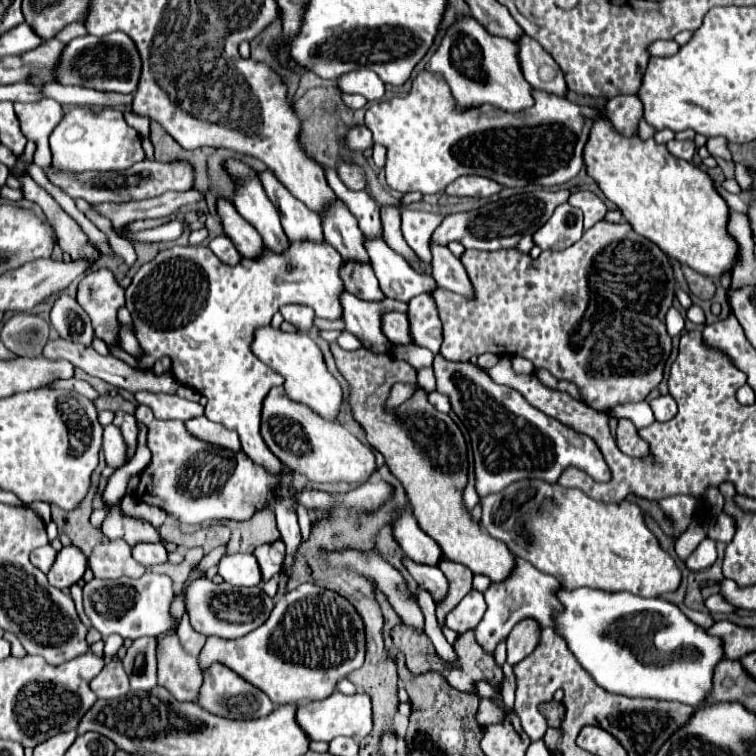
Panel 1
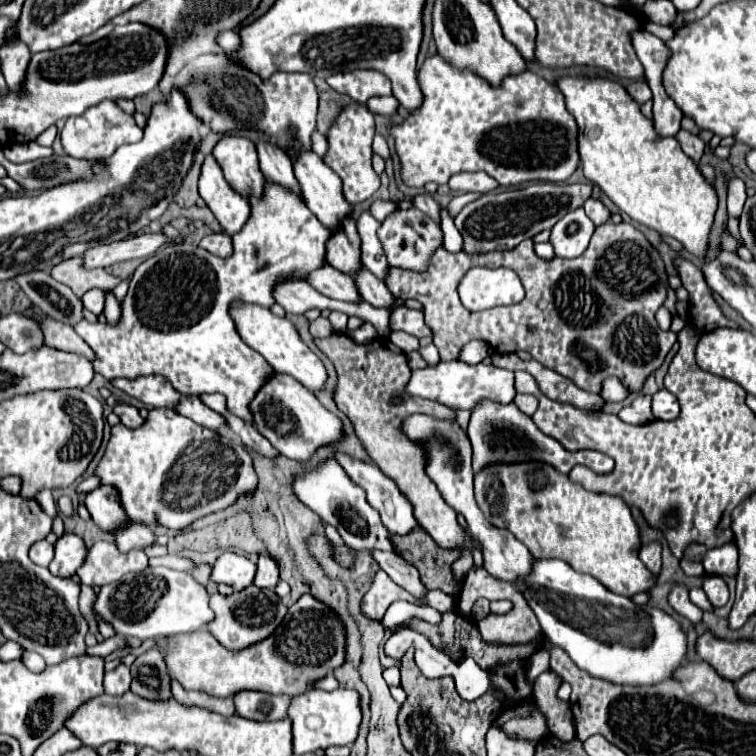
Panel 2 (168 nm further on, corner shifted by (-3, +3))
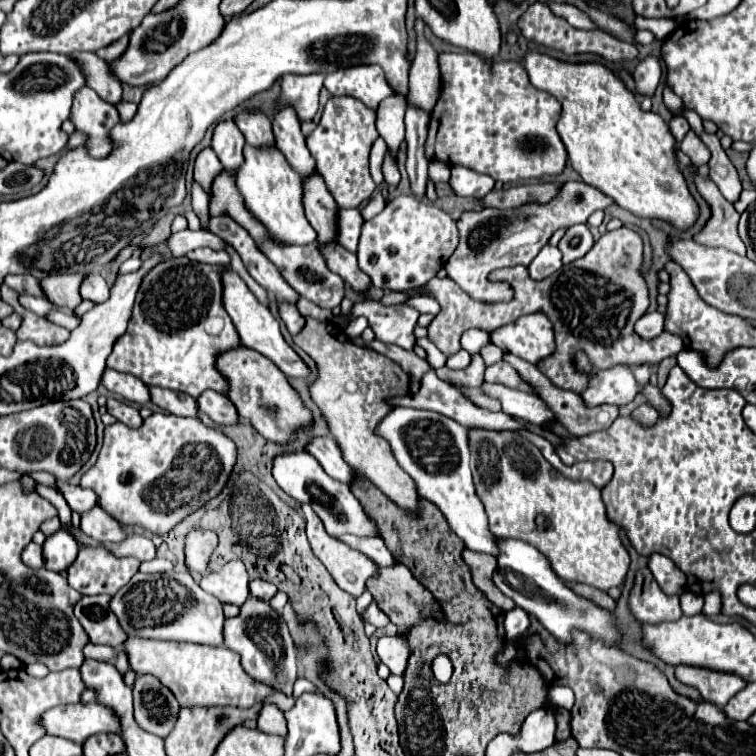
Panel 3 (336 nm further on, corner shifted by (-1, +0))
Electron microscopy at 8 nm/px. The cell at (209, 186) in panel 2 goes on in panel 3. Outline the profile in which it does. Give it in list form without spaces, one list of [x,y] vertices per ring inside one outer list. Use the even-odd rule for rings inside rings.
[[[211,147],[203,149],[197,159],[195,159],[195,179],[205,187],[205,191],[211,191],[211,181],[215,179],[217,173],[223,171],[223,165],[219,157],[213,153]]]

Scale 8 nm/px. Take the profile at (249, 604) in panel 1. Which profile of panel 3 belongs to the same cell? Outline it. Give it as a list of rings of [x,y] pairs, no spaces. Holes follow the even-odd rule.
[[[249,597],[241,607],[239,617],[225,621],[225,647],[241,655],[241,665],[253,679],[285,693],[287,697],[293,693],[293,683],[297,679],[295,643],[289,635],[287,623],[267,601]]]

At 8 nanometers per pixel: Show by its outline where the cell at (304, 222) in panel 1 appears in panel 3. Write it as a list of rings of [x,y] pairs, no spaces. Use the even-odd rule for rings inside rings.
[[[239,111],[235,115],[235,123],[249,145],[265,147],[275,141],[271,131],[271,121],[263,111]]]

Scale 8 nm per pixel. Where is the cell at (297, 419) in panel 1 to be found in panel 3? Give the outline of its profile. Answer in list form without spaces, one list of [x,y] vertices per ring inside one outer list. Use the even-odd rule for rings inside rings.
[[[239,345],[237,349],[225,351],[217,357],[217,371],[221,371],[229,381],[227,397],[235,405],[237,415],[249,421],[265,439],[289,443],[295,439],[297,427],[311,423],[311,411],[301,403],[297,391],[287,383],[287,377],[277,369],[277,365],[261,353]]]

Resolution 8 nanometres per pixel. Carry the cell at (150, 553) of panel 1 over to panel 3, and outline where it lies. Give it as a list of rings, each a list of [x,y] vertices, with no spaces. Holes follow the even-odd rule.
[[[93,507],[85,513],[81,513],[81,531],[95,539],[97,543],[107,543],[107,541],[123,541],[127,537],[127,531],[115,521],[109,513],[105,513],[99,507]]]

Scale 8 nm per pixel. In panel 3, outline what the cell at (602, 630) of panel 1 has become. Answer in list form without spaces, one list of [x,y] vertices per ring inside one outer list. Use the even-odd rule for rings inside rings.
[[[495,537],[497,541],[497,569],[493,571],[493,583],[511,597],[517,607],[525,609],[527,613],[533,613],[543,627],[553,633],[561,643],[569,643],[571,629],[583,629],[597,637],[599,641],[607,645],[615,645],[617,641],[617,627],[613,623],[613,613],[607,609],[601,609],[593,605],[591,601],[575,595],[565,581],[561,581],[555,571],[551,569],[549,561],[529,543],[519,539],[503,539]]]

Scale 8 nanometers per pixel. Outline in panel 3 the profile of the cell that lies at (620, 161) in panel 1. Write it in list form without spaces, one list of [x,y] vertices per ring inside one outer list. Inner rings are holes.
[[[529,51],[523,57],[523,65],[529,73],[529,81],[551,93],[557,101],[561,99],[561,117],[557,121],[557,131],[565,143],[571,167],[581,175],[581,179],[605,195],[609,195],[623,209],[649,219],[663,219],[677,229],[687,229],[697,219],[697,203],[693,201],[685,177],[675,161],[675,137],[671,135],[667,123],[655,115],[645,113],[639,107],[637,97],[625,87],[625,83],[601,63],[567,63],[553,59],[549,55]]]

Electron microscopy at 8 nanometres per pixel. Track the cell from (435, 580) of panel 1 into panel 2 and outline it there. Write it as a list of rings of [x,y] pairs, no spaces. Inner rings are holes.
[[[325,462],[319,468],[299,474],[293,482],[293,492],[297,498],[307,504],[323,522],[335,526],[345,540],[347,546],[355,550],[391,550],[395,552],[395,544],[391,540],[391,534],[383,526],[379,514],[375,508],[367,502],[367,494],[363,494],[363,488],[355,486],[351,478],[347,478],[347,472],[337,462]]]

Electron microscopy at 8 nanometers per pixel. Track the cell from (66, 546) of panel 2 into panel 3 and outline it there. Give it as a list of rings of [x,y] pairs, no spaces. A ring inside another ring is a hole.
[[[63,529],[49,535],[43,543],[43,557],[45,557],[45,569],[63,573],[77,557],[79,545],[75,537]]]

